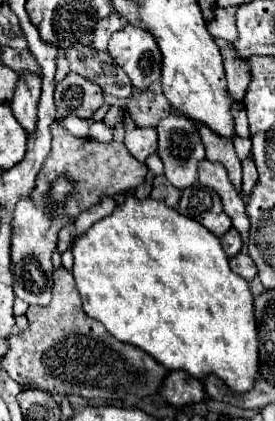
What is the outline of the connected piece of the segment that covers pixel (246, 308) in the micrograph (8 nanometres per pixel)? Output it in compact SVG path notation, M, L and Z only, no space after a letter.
M127 196L125 204L117 206L111 216L95 222L81 238L73 240L73 258L75 258L75 264L73 264L71 272L75 278L77 290L81 294L85 314L99 320L113 338L117 338L119 342L129 342L129 344L145 350L161 366L169 366L169 370L183 370L189 376L199 378L199 380L205 380L207 376L215 374L237 396L245 394L253 388L253 384L259 376L259 340L257 340L257 326L255 326L255 314L253 314L253 296L251 296L249 284L229 268L229 258L223 252L219 238L213 236L209 230L205 230L205 226L201 226L199 222L195 222L191 218L185 218L183 214L165 206L159 200L151 200L151 198L137 200L135 196Z

